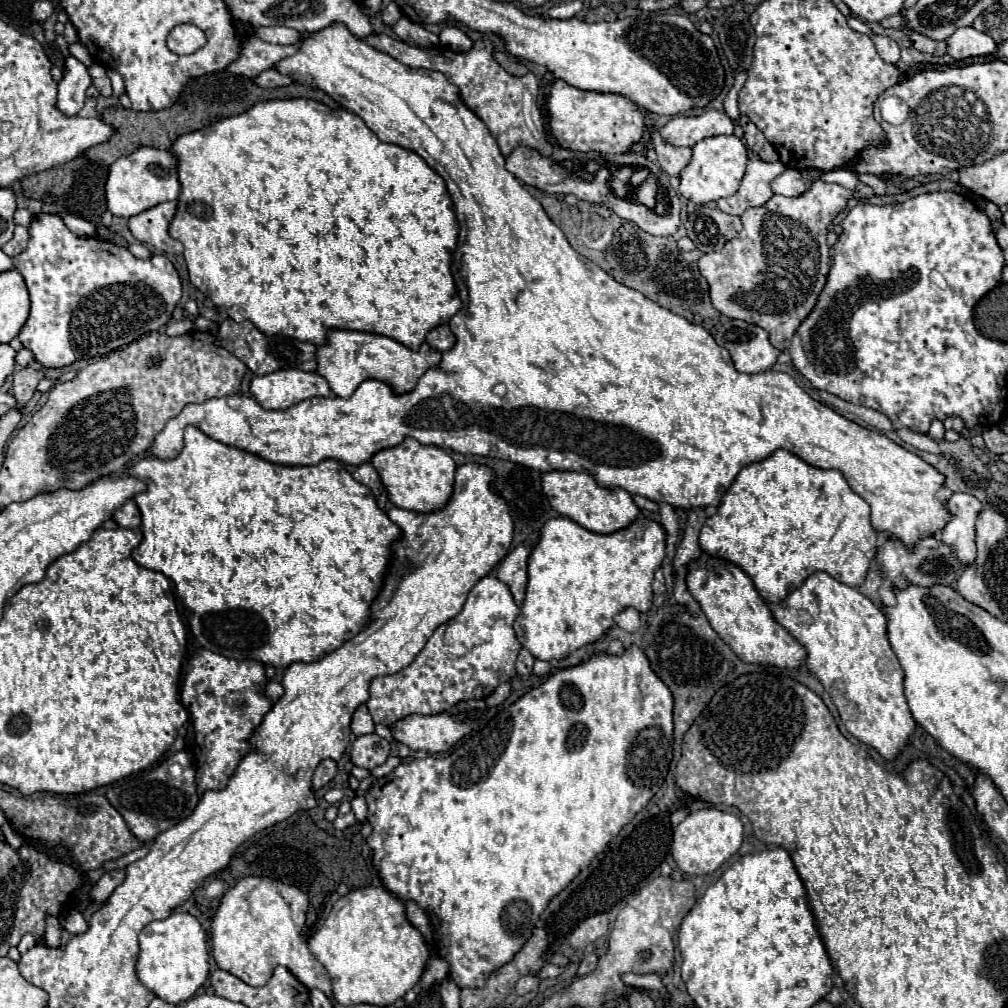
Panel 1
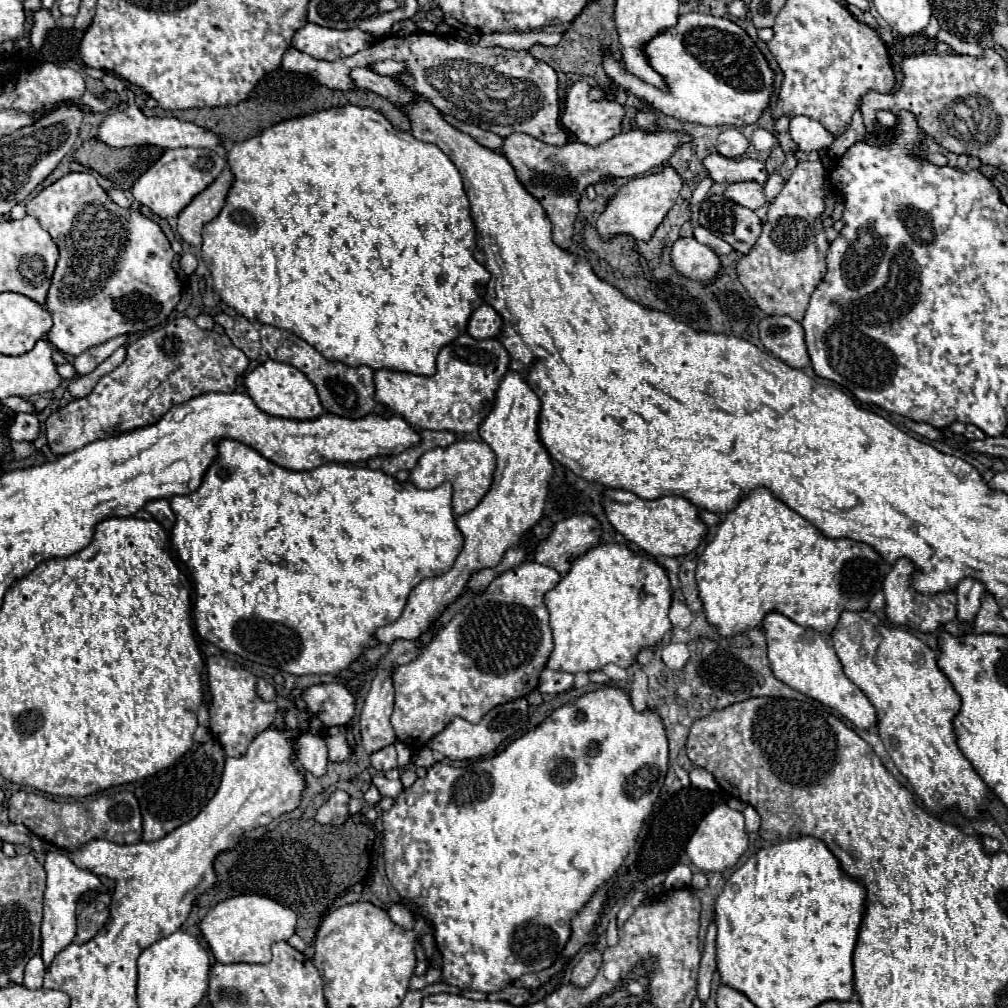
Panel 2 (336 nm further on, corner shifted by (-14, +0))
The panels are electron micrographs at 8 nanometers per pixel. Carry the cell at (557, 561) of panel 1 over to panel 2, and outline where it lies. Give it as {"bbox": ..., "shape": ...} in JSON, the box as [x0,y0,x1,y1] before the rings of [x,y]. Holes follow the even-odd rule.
{"bbox":[545,543,671,671],"shape":[[[601,543],[599,547],[587,549],[579,557],[571,557],[569,573],[545,595],[545,605],[551,615],[549,625],[553,631],[553,651],[547,667],[555,671],[597,671],[607,663],[629,667],[641,647],[657,645],[665,633],[671,631],[667,617],[671,605],[671,587],[665,569],[653,559],[635,555],[627,545],[619,543]]]}

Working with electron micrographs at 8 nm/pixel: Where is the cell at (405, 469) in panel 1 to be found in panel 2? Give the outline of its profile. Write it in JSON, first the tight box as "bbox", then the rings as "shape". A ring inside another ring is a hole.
{"bbox":[411,441,495,515],"shape":[[[455,441],[449,447],[435,447],[431,451],[425,451],[419,457],[415,471],[411,471],[411,481],[419,489],[435,489],[441,483],[449,481],[453,485],[453,511],[455,515],[463,515],[471,511],[489,491],[493,471],[495,471],[495,455],[487,443]]]}

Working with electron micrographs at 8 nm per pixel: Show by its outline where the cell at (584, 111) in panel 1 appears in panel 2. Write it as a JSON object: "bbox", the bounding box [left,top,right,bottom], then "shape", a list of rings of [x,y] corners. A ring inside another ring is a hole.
{"bbox":[561,81,625,147],"shape":[[[577,81],[571,85],[567,97],[565,97],[565,109],[561,115],[561,125],[571,131],[577,141],[587,143],[591,147],[609,141],[611,137],[621,133],[621,121],[625,115],[623,105],[617,99],[601,99],[601,101],[591,101],[589,99],[589,83],[587,81]]]}

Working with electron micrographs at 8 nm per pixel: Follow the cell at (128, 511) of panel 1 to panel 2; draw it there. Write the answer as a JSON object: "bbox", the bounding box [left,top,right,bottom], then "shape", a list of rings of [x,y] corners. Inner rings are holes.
{"bbox":[145,499,175,531],"shape":[[[167,499],[149,501],[149,503],[145,505],[145,511],[149,511],[149,513],[153,515],[153,519],[155,519],[165,531],[171,531],[171,529],[173,529],[173,525],[175,525],[175,515],[173,515]]]}

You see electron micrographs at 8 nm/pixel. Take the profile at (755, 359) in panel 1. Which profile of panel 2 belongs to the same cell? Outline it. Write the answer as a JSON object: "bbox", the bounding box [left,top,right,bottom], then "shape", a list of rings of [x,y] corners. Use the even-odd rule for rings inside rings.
{"bbox":[757,317,809,369],"shape":[[[765,317],[759,321],[757,329],[765,349],[777,359],[783,359],[783,363],[797,369],[809,363],[809,355],[803,341],[803,327],[791,317]]]}

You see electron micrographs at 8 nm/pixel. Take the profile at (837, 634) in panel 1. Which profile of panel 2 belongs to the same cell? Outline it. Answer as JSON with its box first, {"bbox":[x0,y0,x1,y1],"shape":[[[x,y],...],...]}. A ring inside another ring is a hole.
{"bbox":[831,609,987,817],"shape":[[[869,609],[843,611],[831,641],[845,675],[873,703],[877,711],[875,727],[887,753],[925,807],[941,813],[957,805],[965,817],[977,817],[987,803],[987,785],[955,743],[951,723],[961,701],[937,667],[937,653],[913,633],[881,623]]]}

